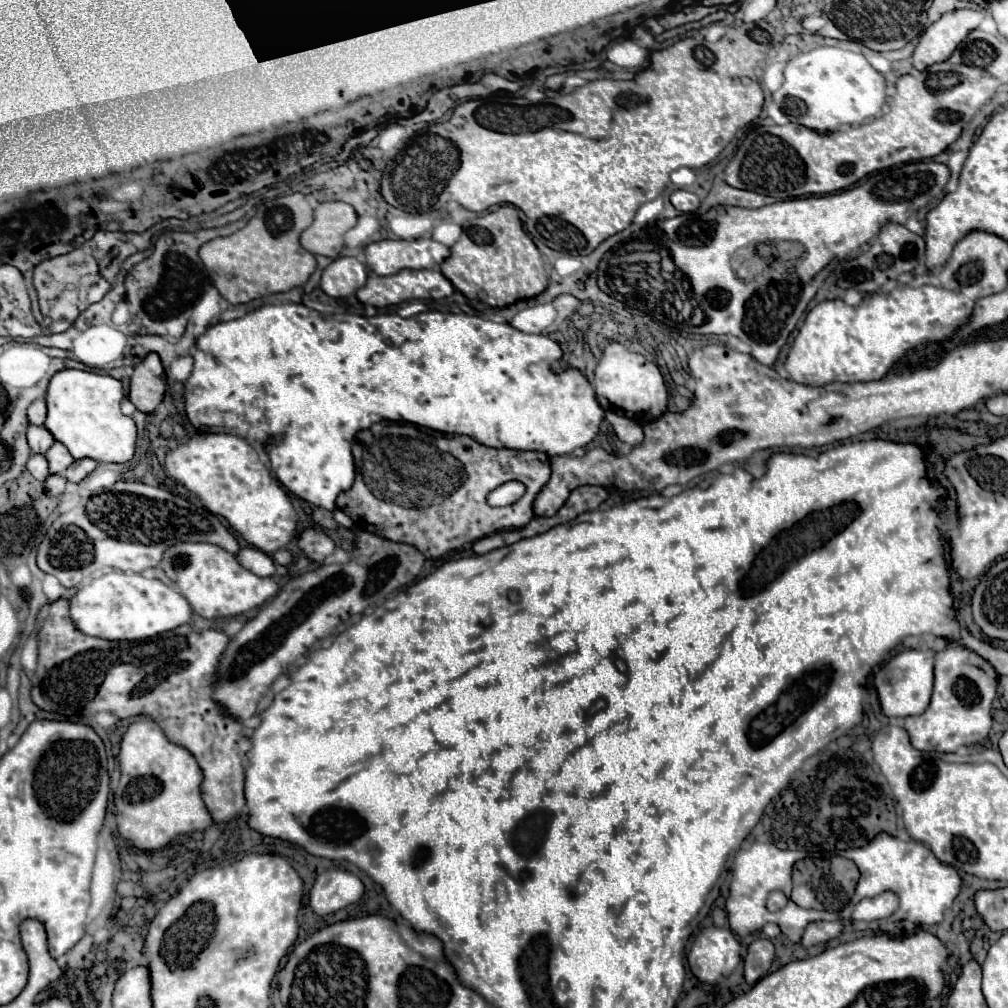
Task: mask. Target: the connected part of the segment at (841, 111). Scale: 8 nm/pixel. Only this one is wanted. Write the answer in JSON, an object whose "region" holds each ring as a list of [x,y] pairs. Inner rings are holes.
{"region":[[[819,46],[791,58],[783,74],[785,82],[773,92],[773,100],[791,122],[817,132],[831,132],[845,124],[861,124],[863,120],[877,116],[885,104],[885,78],[859,52]]]}

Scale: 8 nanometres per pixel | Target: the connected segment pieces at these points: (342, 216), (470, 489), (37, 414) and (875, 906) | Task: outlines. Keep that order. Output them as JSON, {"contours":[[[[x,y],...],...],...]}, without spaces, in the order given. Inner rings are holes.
{"contours":[[[[323,202],[315,208],[315,220],[313,224],[301,234],[301,246],[305,250],[309,250],[311,254],[321,254],[321,256],[329,256],[329,258],[337,258],[339,252],[345,246],[345,232],[351,230],[357,224],[357,212],[353,206],[345,204],[345,202]]],[[[377,422],[367,430],[357,432],[353,440],[353,458],[357,476],[349,490],[341,492],[337,498],[337,508],[343,510],[357,528],[393,542],[405,542],[419,548],[425,558],[439,558],[453,548],[461,548],[467,542],[475,542],[499,530],[521,528],[531,522],[533,500],[539,490],[551,478],[549,456],[543,452],[489,448],[475,442],[469,436],[447,436],[435,430],[419,428],[415,424],[401,422]],[[507,480],[519,480],[527,486],[525,494],[517,502],[505,508],[493,508],[487,504],[487,494],[505,484]]],[[[35,400],[31,406],[29,406],[29,422],[31,424],[37,424],[41,426],[45,422],[45,416],[47,416],[47,402],[45,400]]],[[[885,890],[883,894],[875,896],[875,898],[863,898],[855,912],[853,912],[853,920],[879,920],[879,918],[887,918],[887,914],[893,914],[899,906],[899,898],[895,892]]]]}

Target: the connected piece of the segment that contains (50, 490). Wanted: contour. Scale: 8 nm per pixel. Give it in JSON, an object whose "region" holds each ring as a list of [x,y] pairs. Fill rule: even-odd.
{"region":[[[53,474],[45,480],[45,490],[49,496],[59,496],[65,490],[65,486],[67,486],[67,480],[63,476],[57,476],[57,474]]]}

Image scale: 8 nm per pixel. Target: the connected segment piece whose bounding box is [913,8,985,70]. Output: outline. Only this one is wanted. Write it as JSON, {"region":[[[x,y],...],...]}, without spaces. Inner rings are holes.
{"region":[[[969,8],[943,14],[923,32],[913,52],[913,66],[917,70],[925,70],[931,64],[945,62],[955,52],[955,48],[967,38],[967,34],[981,24],[983,18],[985,12]]]}

